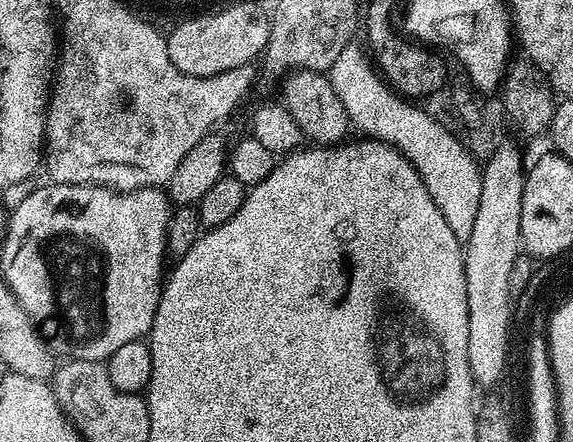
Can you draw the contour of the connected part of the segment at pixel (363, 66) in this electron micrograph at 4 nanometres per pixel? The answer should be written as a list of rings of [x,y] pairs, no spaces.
[[[357,46],[340,50],[340,58],[336,58],[336,62],[330,67],[328,73],[336,94],[340,94],[340,102],[344,102],[344,110],[348,110],[351,125],[357,131],[358,128],[362,131],[359,133],[397,148],[410,159],[411,164],[420,174],[428,194],[432,194],[440,214],[444,214],[448,226],[452,226],[452,232],[458,236],[458,239],[465,242],[472,234],[472,225],[476,223],[476,208],[480,206],[482,168],[479,161],[475,160],[472,153],[463,146],[461,140],[455,138],[448,130],[444,130],[444,126],[440,126],[440,122],[436,122],[436,118],[432,118],[424,110],[417,108],[415,104],[410,104],[407,100],[399,98],[382,81],[381,76],[372,67],[367,53],[363,52]]]

